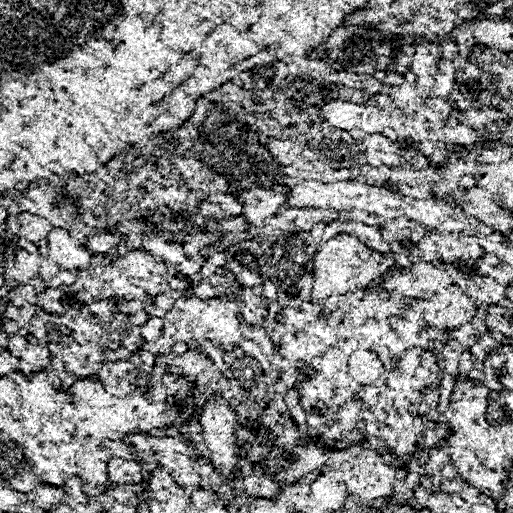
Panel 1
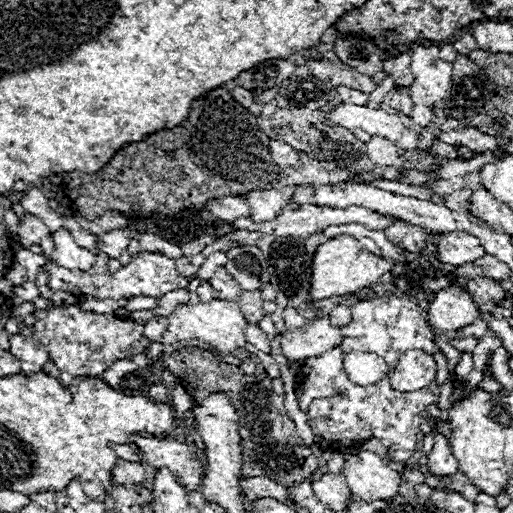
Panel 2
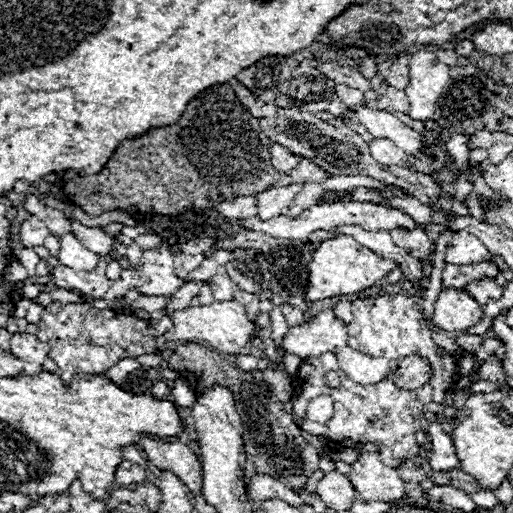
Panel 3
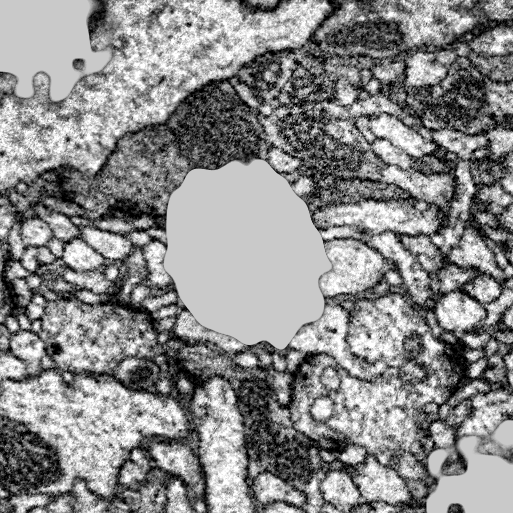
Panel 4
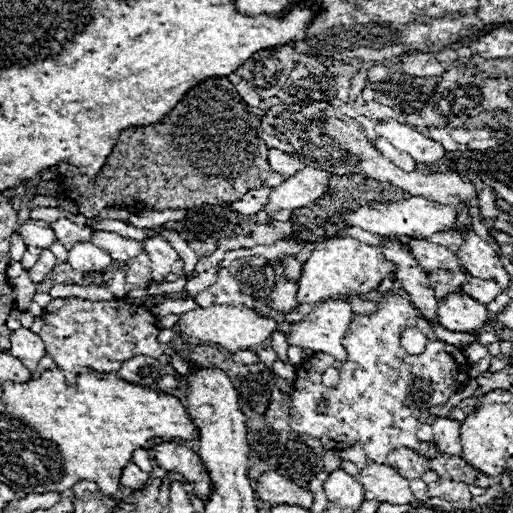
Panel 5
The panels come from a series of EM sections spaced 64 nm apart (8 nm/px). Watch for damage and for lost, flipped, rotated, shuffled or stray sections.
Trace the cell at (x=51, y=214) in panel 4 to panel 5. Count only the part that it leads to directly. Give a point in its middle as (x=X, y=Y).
(x=68, y=233)

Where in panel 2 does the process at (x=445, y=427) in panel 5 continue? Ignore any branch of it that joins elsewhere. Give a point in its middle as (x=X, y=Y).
(x=442, y=461)

